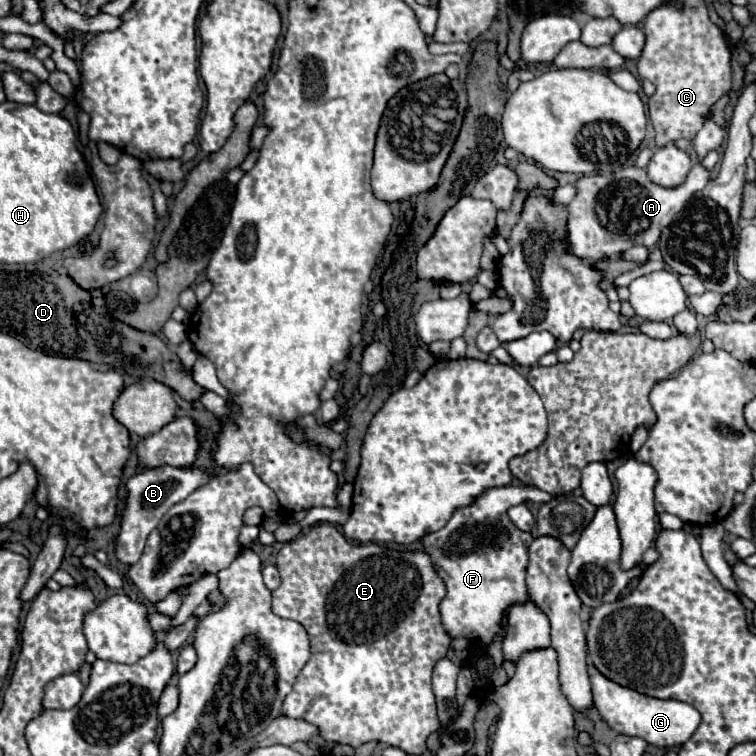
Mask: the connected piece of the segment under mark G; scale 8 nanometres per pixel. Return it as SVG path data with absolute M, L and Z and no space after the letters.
M592 665L588 667L588 673L590 673L590 681L592 681L594 703L602 715L602 719L608 721L608 725L622 735L642 737L650 745L672 749L672 747L684 745L692 737L696 727L700 725L700 713L688 703L674 701L674 699L668 699L668 701L654 699L654 697L646 697L638 691L632 691L628 687L620 687L618 683L604 679L604 675L600 675L600 671L596 671L596 667L592 667Z

